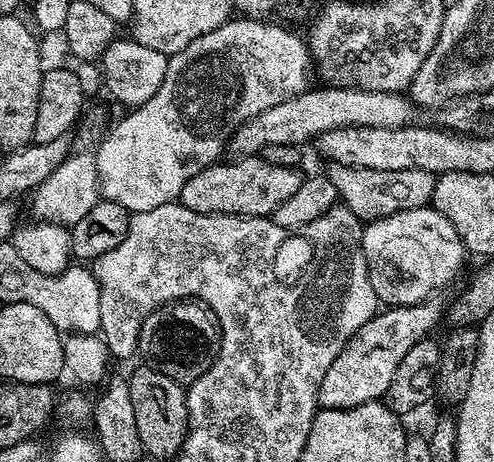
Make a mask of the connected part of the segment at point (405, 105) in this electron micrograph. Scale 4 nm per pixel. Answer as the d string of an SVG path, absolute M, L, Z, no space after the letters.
M334 86L308 87L307 91L257 114L245 122L231 136L230 155L235 158L261 154L265 146L303 146L306 140L318 137L320 132L345 126L385 126L406 128L413 104L402 92L382 92L364 88L337 88Z

